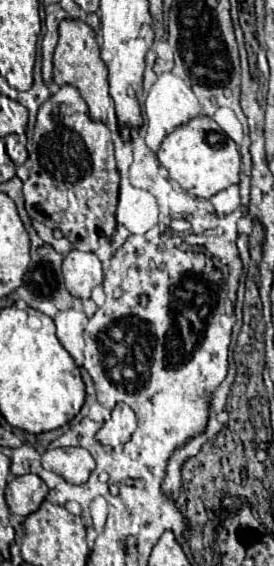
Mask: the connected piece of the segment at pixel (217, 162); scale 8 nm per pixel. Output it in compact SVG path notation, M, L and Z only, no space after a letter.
M196 117L186 125L176 127L158 151L158 159L162 167L168 171L170 179L174 179L184 191L194 197L209 199L218 191L238 183L240 177L240 151L238 145L218 127L212 117Z

